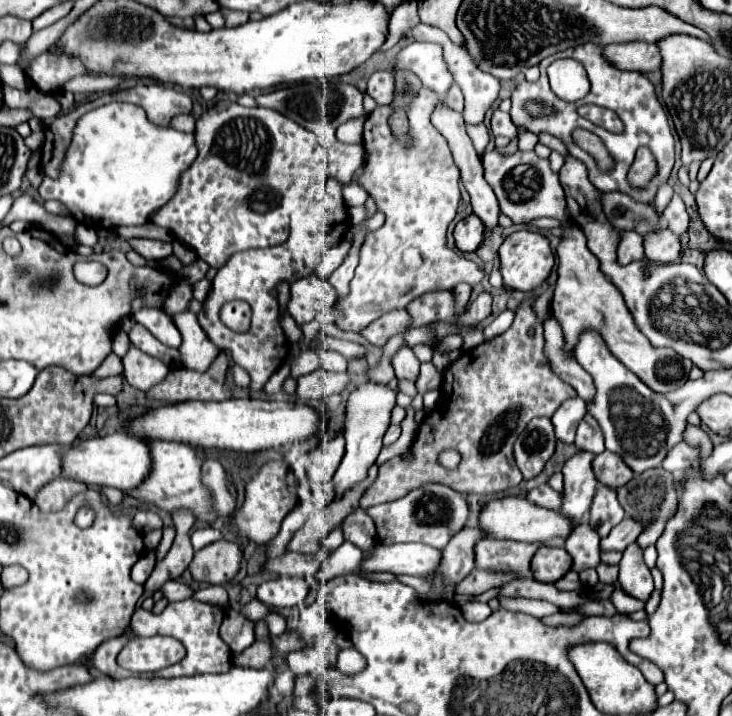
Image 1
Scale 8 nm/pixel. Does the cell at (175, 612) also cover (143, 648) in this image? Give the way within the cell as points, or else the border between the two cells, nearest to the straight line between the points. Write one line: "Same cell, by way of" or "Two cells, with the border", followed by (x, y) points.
Two cells, with the border (132, 635), (143, 637), (170, 636), (173, 637), (173, 640), (180, 641), (186, 648), (185, 657), (179, 663), (148, 675)

